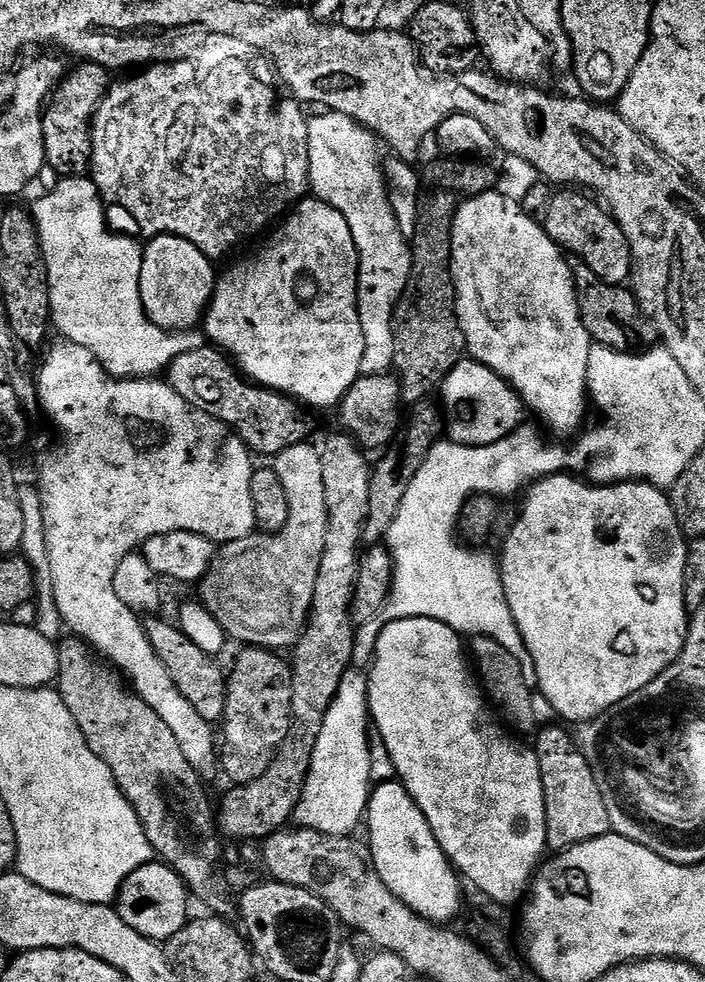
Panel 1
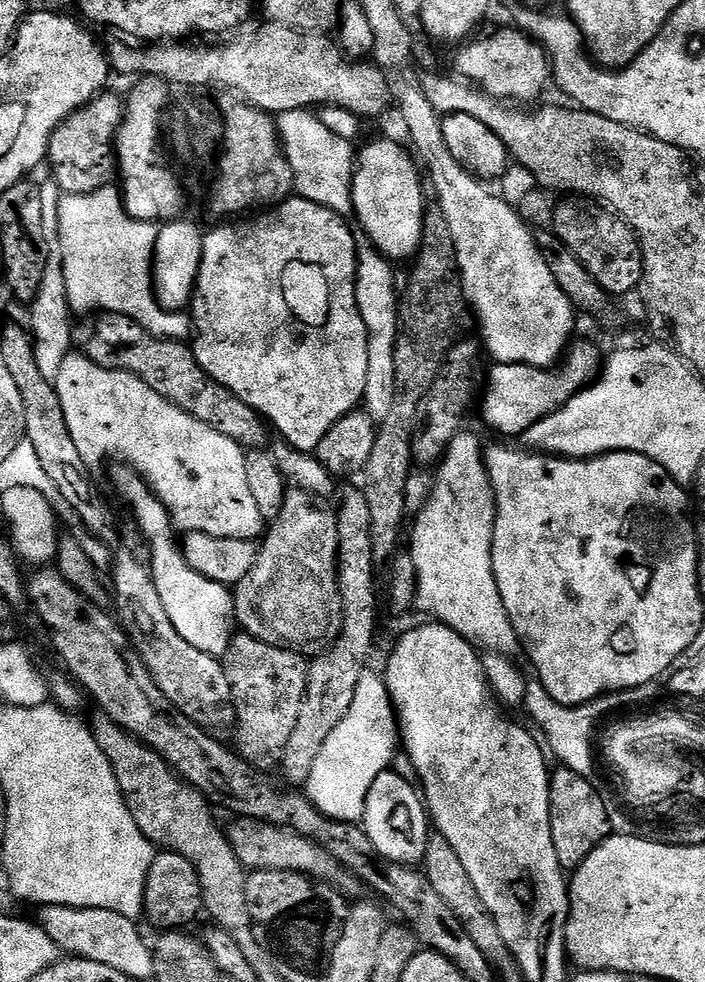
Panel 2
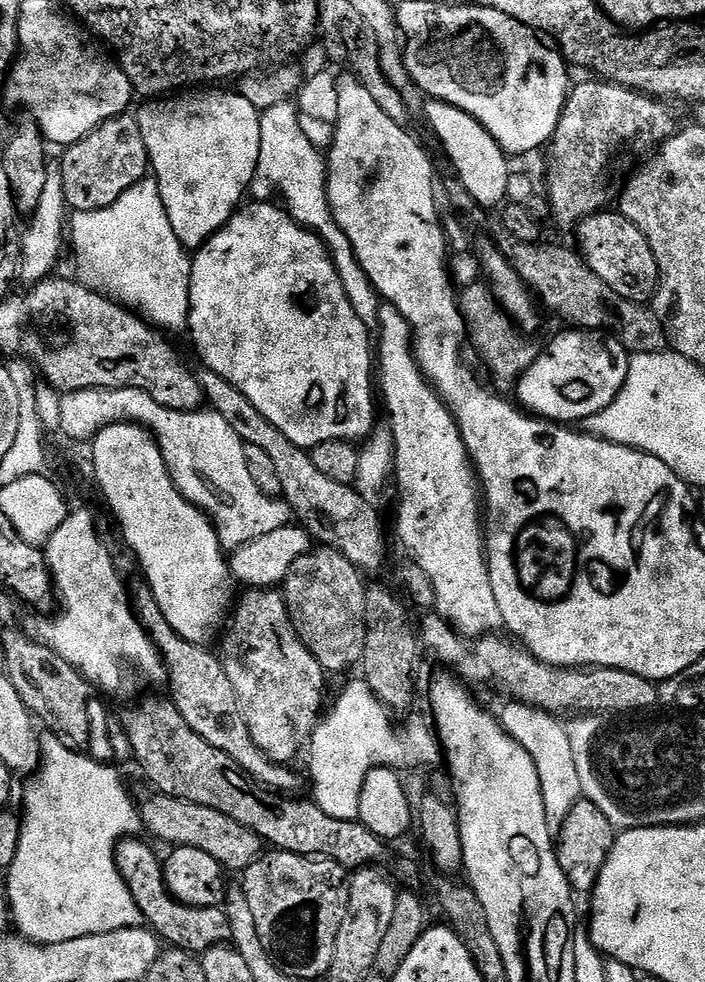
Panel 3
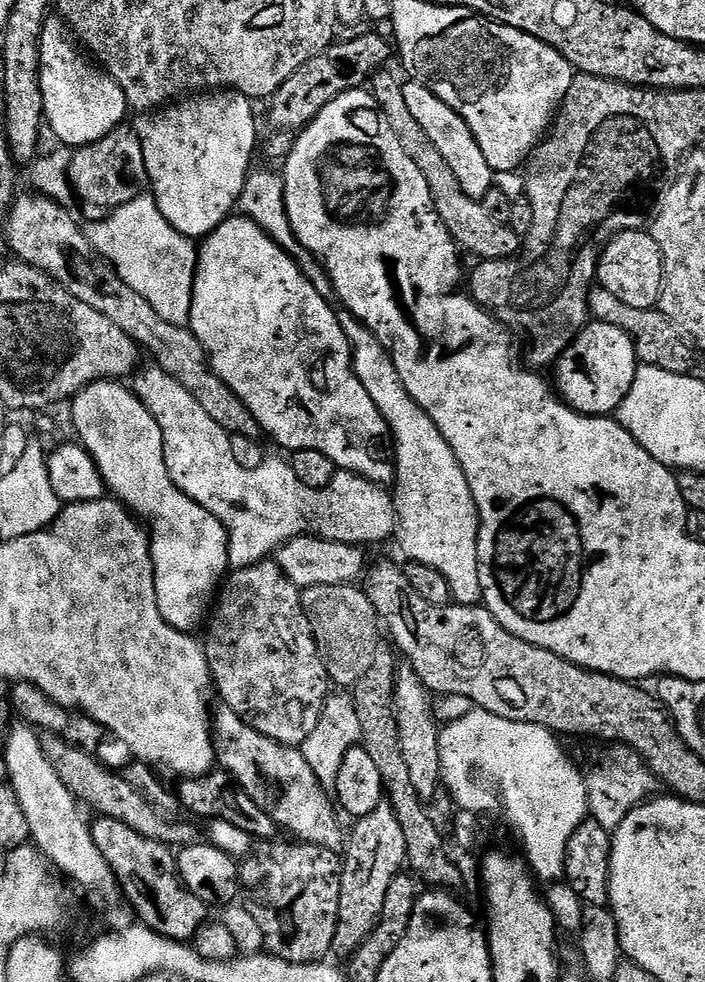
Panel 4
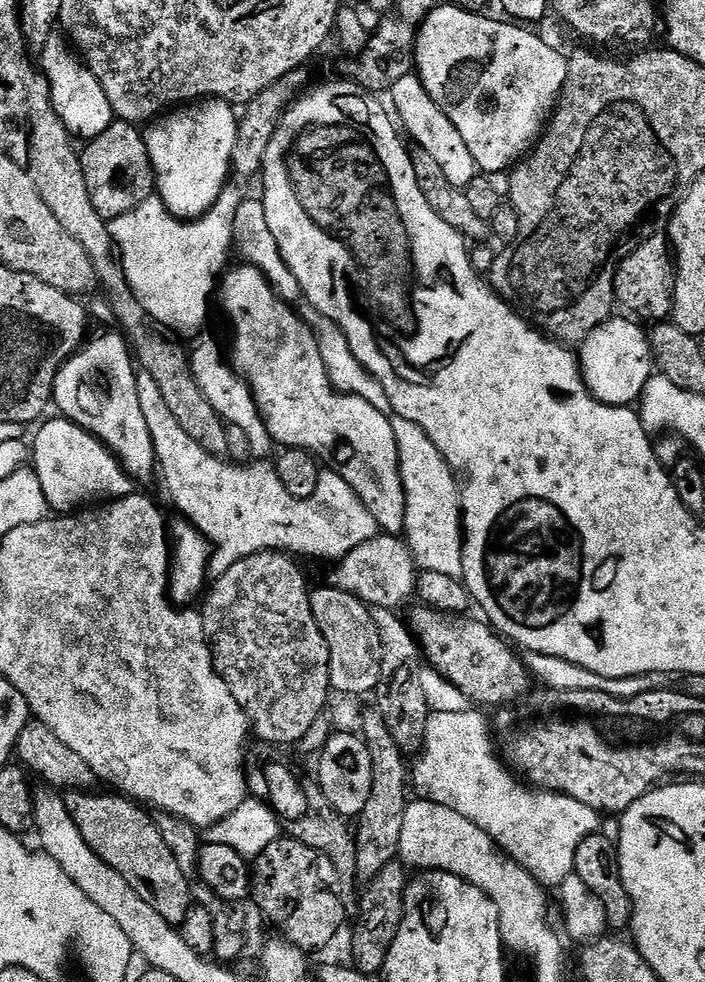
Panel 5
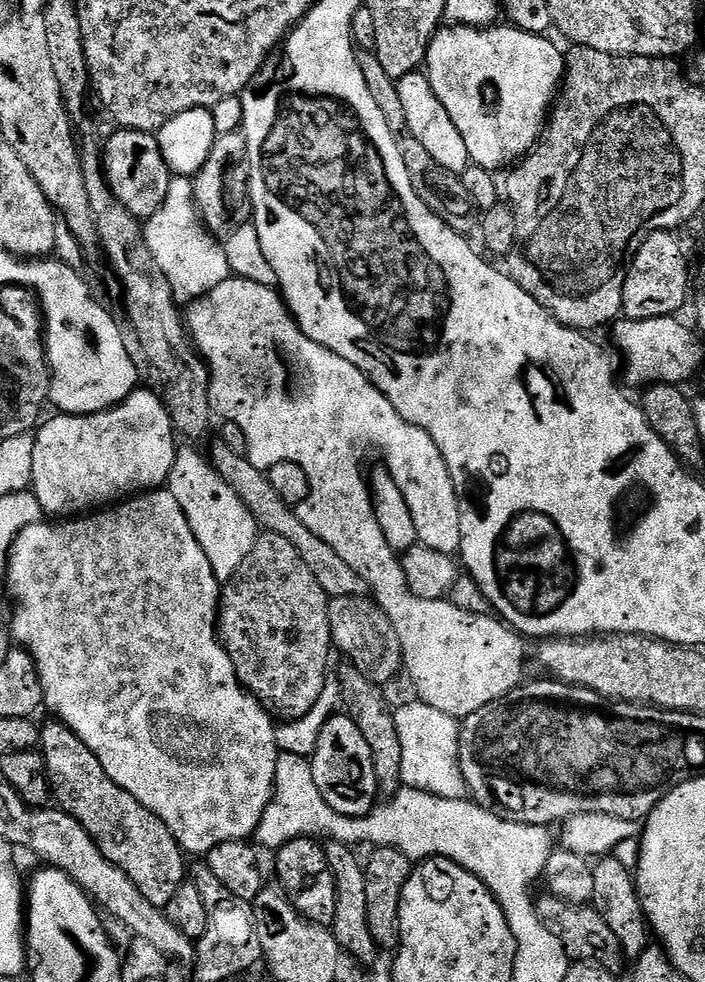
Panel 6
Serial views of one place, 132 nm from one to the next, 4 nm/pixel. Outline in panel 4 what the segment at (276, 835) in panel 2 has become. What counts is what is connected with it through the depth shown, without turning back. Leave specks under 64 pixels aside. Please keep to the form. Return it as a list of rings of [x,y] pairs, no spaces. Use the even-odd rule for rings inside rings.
[[[41,731],[40,741],[46,758],[50,758],[50,766],[54,766],[58,778],[62,778],[62,782],[66,782],[66,790],[70,790],[85,809],[93,808],[97,817],[114,818],[118,822],[138,830],[138,834],[142,834],[142,838],[150,838],[169,846],[185,846],[197,843],[201,839],[201,829],[199,832],[194,825],[187,824],[184,818],[163,816],[144,797],[143,792],[130,786],[130,782],[126,782],[119,771],[111,772],[110,769],[103,768],[95,760],[97,757],[93,753],[85,752],[75,744],[69,743],[63,735],[56,735],[52,732]]]

